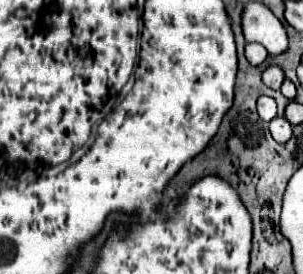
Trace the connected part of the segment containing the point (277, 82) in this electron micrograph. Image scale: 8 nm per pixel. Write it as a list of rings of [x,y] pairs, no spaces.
[[[270,66],[268,70],[264,70],[262,80],[264,80],[264,84],[266,84],[268,88],[280,90],[280,86],[282,86],[282,82],[284,82],[284,72],[282,72],[282,68],[278,68],[278,66]]]

